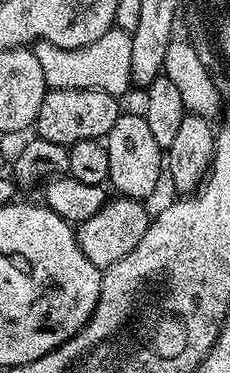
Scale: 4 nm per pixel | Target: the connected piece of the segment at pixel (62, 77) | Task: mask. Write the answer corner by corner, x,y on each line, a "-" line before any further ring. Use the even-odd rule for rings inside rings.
112,26
87,44
63,46
47,40
35,40
32,50
36,54
36,62
40,62
40,70
44,70
47,89
100,90
109,96
122,98
132,88
132,42
131,33

